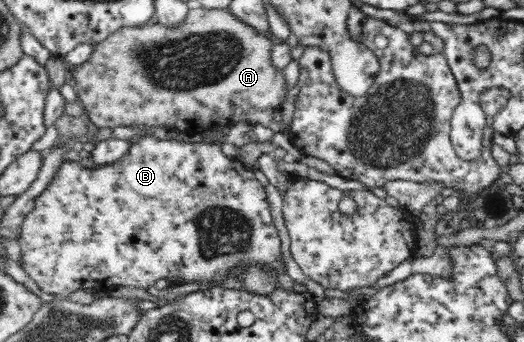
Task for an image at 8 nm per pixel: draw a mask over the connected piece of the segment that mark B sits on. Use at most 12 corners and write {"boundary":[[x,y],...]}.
{"boundary":[[133,138],[18,234],[41,290],[241,280],[285,256],[254,171]]}

